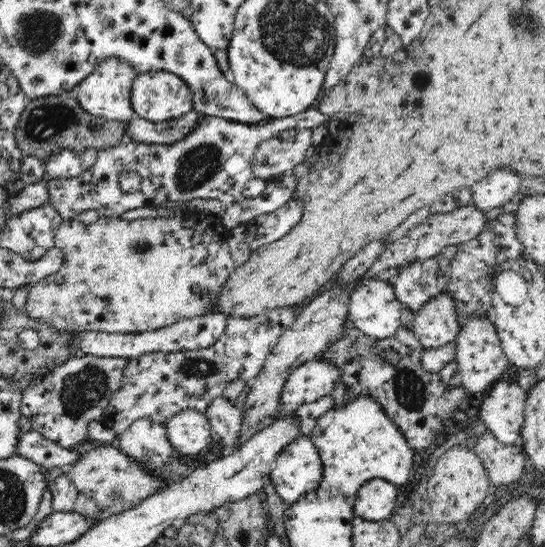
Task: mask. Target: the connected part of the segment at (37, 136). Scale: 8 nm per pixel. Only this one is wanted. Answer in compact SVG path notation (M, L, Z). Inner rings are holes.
M75 91L62 93L62 95L50 95L26 101L26 107L16 127L16 142L18 148L26 156L38 158L44 164L55 153L71 150L81 154L86 149L94 149L99 152L102 149L110 149L127 141L128 123L108 118L97 118L88 114L78 102Z

